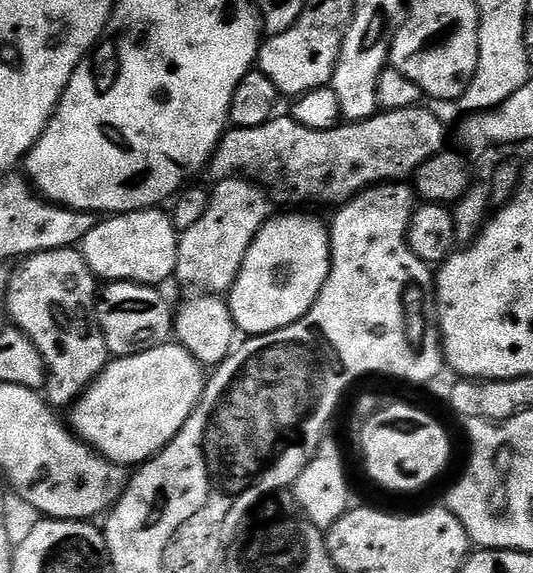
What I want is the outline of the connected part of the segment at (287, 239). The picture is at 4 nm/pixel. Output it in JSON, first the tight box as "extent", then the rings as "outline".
{"extent":[229,212,331,336],"outline":[[[283,212],[280,218],[268,217],[253,244],[249,244],[249,252],[245,252],[237,280],[229,291],[229,305],[236,331],[243,333],[244,330],[247,336],[277,332],[305,317],[317,300],[331,271],[331,236],[325,222],[307,213],[311,212]]]}

